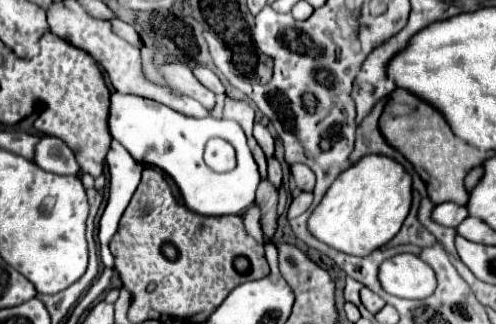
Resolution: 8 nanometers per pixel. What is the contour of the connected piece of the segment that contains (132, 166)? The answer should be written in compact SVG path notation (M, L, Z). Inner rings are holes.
M116 140L110 146L110 152L106 156L108 170L110 170L110 196L108 204L104 208L104 214L100 218L98 228L98 244L100 244L100 260L104 266L112 266L112 254L108 250L108 244L118 228L120 216L124 214L136 186L140 183L142 164L136 162L124 146L120 146Z

